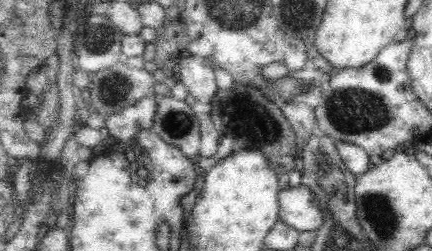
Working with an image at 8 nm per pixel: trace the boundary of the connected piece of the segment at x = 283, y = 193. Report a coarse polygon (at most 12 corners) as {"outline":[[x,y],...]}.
{"outline":[[305,187],[278,190],[278,219],[297,232],[322,223]]}

